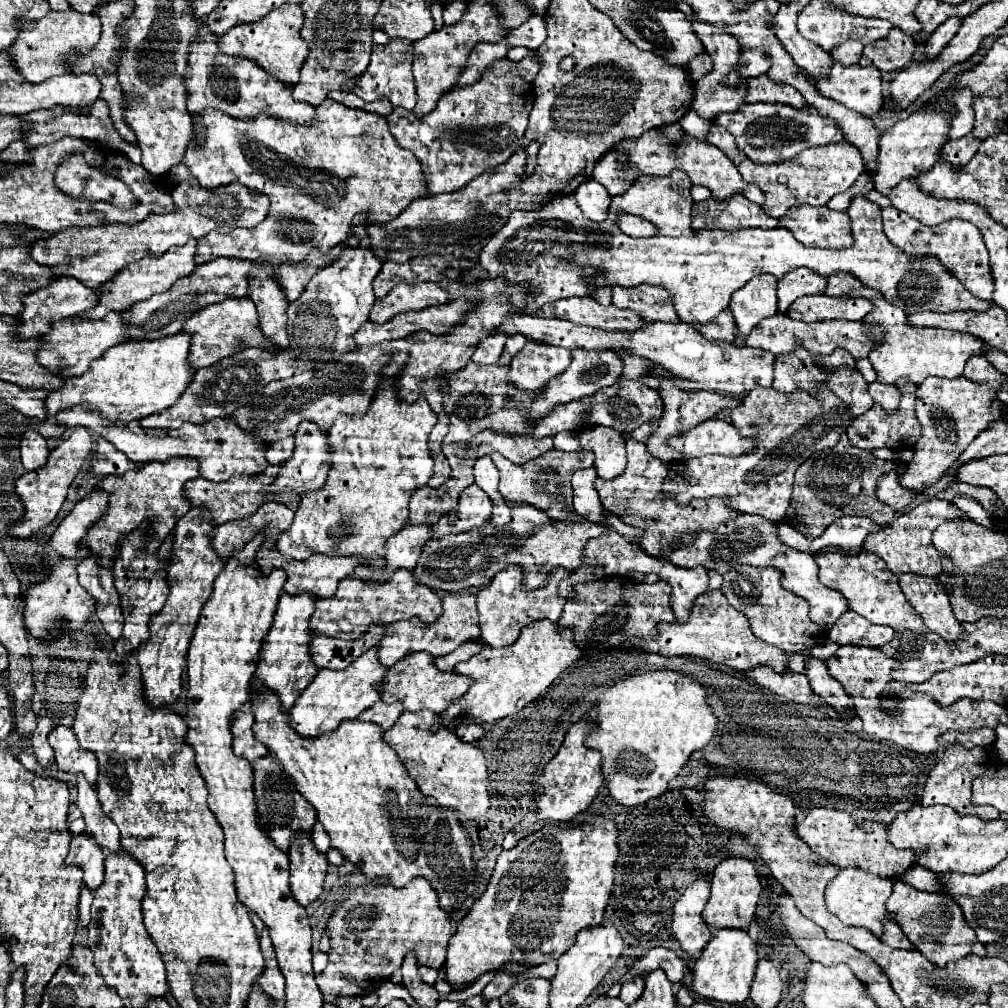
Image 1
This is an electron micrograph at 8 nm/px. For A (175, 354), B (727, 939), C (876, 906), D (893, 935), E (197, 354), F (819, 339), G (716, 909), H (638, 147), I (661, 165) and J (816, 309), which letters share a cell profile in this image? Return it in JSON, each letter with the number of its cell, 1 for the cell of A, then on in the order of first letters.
{"A":1,"B":2,"C":3,"D":4,"E":5,"F":6,"G":7,"H":8,"I":8,"J":9}

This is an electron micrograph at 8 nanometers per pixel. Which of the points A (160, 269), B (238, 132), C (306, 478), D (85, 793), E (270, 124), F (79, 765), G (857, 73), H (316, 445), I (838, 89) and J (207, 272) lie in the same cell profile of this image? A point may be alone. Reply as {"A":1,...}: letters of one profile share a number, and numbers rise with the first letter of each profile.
{"A":1,"B":2,"C":3,"D":4,"E":2,"F":5,"G":6,"H":3,"I":6,"J":7}

